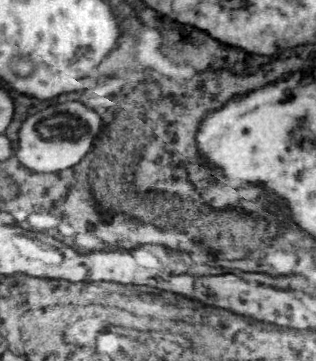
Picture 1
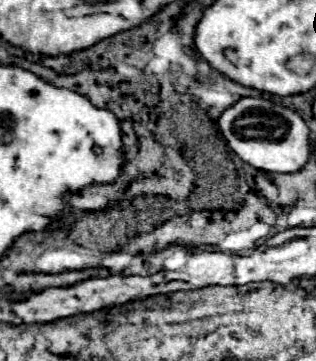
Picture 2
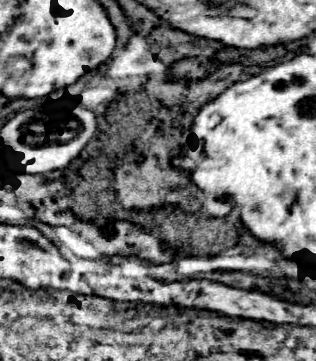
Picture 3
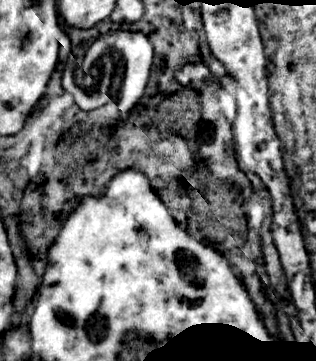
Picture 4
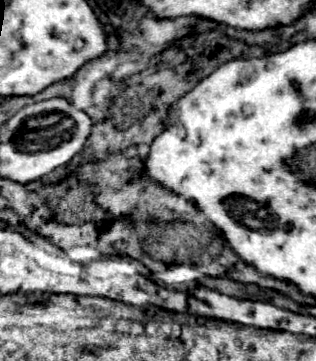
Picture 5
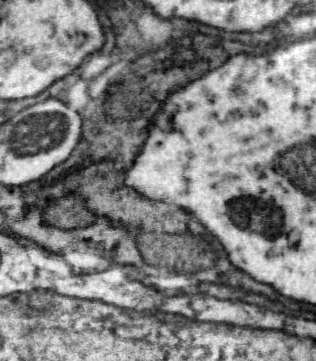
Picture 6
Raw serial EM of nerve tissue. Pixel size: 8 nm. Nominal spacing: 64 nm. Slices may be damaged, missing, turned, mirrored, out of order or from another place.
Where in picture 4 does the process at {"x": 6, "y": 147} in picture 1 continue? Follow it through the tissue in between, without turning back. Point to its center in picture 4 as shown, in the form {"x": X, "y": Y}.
{"x": 129, "y": 8}

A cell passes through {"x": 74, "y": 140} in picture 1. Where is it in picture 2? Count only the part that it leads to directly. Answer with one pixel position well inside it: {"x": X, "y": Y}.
{"x": 272, "y": 139}

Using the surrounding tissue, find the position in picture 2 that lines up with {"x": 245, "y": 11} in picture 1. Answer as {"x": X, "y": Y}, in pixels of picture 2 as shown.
{"x": 67, "y": 20}

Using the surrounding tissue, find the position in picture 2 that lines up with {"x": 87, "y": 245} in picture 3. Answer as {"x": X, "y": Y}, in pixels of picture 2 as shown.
{"x": 231, "y": 242}

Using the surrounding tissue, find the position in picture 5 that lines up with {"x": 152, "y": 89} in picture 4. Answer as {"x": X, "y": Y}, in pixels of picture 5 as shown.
{"x": 61, "y": 174}

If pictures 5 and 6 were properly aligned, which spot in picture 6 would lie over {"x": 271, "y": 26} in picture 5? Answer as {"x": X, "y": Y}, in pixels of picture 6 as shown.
{"x": 268, "y": 31}

